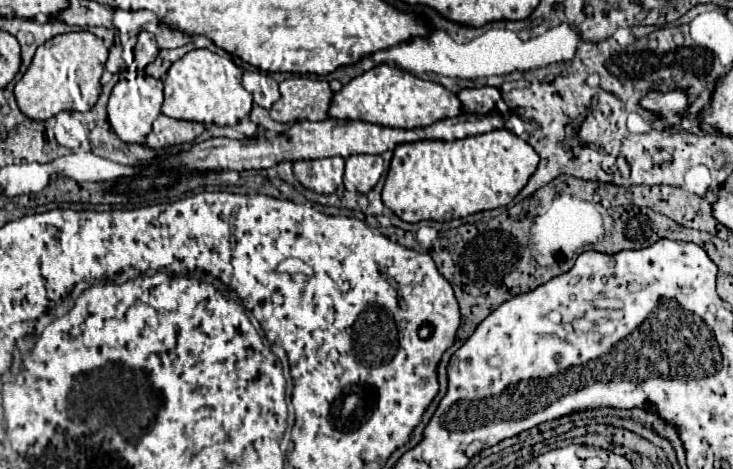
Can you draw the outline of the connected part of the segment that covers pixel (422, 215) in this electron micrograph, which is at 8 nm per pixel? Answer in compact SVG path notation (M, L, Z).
M495 129L491 133L473 135L455 141L439 141L439 139L423 139L401 143L393 151L393 159L387 171L385 187L383 187L383 203L389 207L397 217L407 223L417 221L451 221L459 217L467 217L479 211L497 209L509 205L513 197L525 187L529 177L535 173L539 157L535 149L507 129Z

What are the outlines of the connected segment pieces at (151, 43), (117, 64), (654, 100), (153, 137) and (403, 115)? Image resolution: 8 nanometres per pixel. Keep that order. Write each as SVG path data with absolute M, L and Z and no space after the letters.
M141 31L139 33L139 39L137 39L137 45L133 47L133 55L135 55L135 64L140 74L144 74L145 67L155 61L159 49L157 49L157 43L155 43L155 37L153 33L147 33L147 31Z
M117 39L115 41L115 45L109 49L109 59L107 59L107 63L105 63L105 67L107 67L107 71L111 71L111 73L121 73L121 71L125 71L125 61L123 61L123 45L121 45L121 41Z
M651 91L641 105L645 109L657 111L661 113L663 119L667 119L671 125L681 123L681 119L687 115L689 111L689 103L687 103L687 95L683 91L671 91L671 93L659 93L659 91Z
M159 115L153 123L153 131L147 135L145 145L151 149L163 149L179 143L191 143L203 133L203 125L195 121L181 121L167 115Z
M377 65L363 75L351 79L341 87L339 93L333 93L329 117L333 119L359 119L391 129L417 129L429 127L441 119L461 115L463 107L455 93L449 93L445 87L433 81L425 81L409 71L389 65Z

